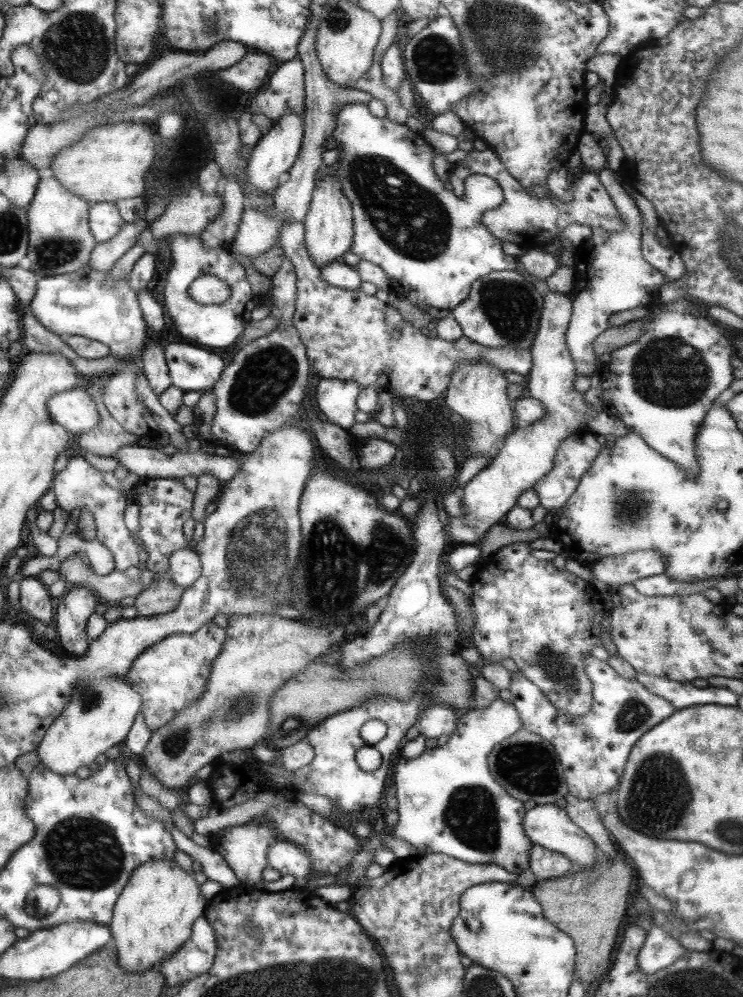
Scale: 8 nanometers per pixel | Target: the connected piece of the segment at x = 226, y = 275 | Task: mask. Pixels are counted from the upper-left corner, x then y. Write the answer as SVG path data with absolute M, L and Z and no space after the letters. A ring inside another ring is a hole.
M177 233L169 235L169 250L171 250L171 267L163 286L163 304L167 316L174 322L175 328L181 336L187 336L191 344L209 346L209 348L227 348L232 346L241 336L241 332L250 322L249 315L253 306L259 301L246 282L245 271L225 249L219 247L205 247L199 239L199 234L192 235ZM202 275L213 275L229 285L229 298L221 304L201 304L189 296L189 284Z

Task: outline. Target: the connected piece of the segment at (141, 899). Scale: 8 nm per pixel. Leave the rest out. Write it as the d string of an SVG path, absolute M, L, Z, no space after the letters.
M151 860L133 870L131 876L115 901L112 919L109 923L110 943L115 948L117 965L126 972L144 972L159 967L165 957L169 957L187 941L191 935L192 922L203 914L207 900L199 893L199 885L192 875L183 871L175 861Z

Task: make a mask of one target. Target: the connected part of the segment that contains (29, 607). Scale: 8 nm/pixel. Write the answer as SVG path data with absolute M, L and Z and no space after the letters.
M23 577L19 580L19 604L32 616L37 624L47 627L51 624L54 611L54 599L49 595L47 586L37 577Z

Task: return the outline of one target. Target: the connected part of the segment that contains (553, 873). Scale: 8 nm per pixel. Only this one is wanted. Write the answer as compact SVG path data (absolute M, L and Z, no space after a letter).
M535 843L529 849L529 870L533 872L535 880L555 879L565 873L575 872L572 862L563 853L547 850Z

